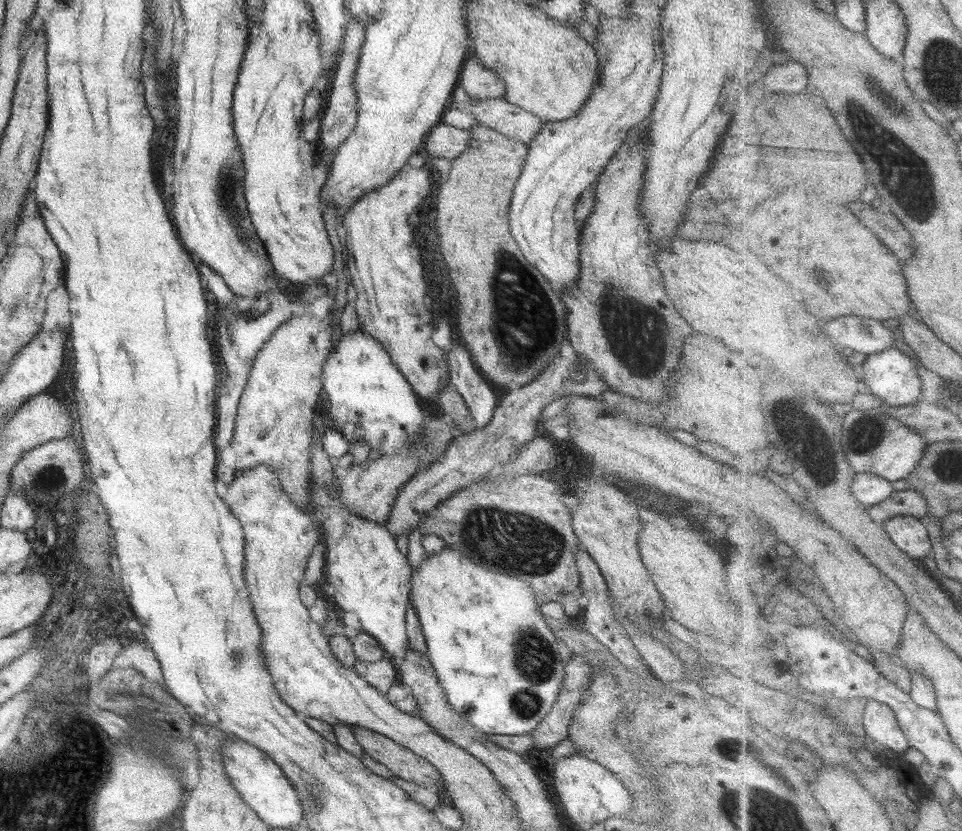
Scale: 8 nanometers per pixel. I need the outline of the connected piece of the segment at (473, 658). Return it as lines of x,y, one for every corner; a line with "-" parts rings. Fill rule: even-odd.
443,547
440,553
428,555
428,558
412,570
411,587
409,592
410,607
414,607
427,646
427,658
431,662
440,686
444,689
446,698
452,710
460,713
470,724
484,735
524,736
531,734
540,721
550,712
556,702
565,677
565,663
568,660
566,646
553,633
540,612
540,604
535,601
534,591
530,584
513,576
498,572
490,572
486,567
476,564
471,558
464,556
454,548

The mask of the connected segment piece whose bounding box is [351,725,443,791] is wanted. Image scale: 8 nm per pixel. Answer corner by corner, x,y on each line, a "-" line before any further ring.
352,725
351,729
362,751
374,761
384,764
392,775
431,790
442,790
439,772
424,758
369,728

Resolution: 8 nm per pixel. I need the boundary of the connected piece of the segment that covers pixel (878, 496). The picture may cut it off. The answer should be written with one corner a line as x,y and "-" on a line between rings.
858,472
853,488
863,504
870,507
886,502
895,493
891,480
873,472

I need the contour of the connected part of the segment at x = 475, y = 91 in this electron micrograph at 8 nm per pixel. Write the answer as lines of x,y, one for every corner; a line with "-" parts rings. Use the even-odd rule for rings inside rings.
475,56
463,63
460,74
460,84
466,94
474,100
503,98
506,85
499,75
478,64

